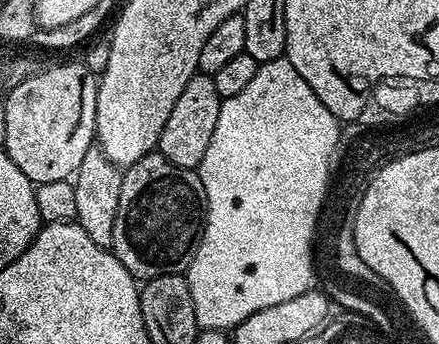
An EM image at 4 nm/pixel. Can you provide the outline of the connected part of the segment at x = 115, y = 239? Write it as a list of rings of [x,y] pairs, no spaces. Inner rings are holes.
[[[157,151],[145,153],[136,163],[125,166],[122,182],[120,183],[120,207],[116,211],[116,227],[112,227],[112,243],[109,248],[116,255],[116,259],[120,259],[120,263],[124,263],[124,267],[128,267],[128,271],[133,277],[136,279],[149,279],[160,275],[172,275],[173,273],[185,274],[186,268],[192,263],[192,255],[196,255],[196,247],[200,247],[205,226],[206,196],[204,195],[204,183],[200,183],[195,170],[176,167],[176,163],[172,163],[163,153]]]

